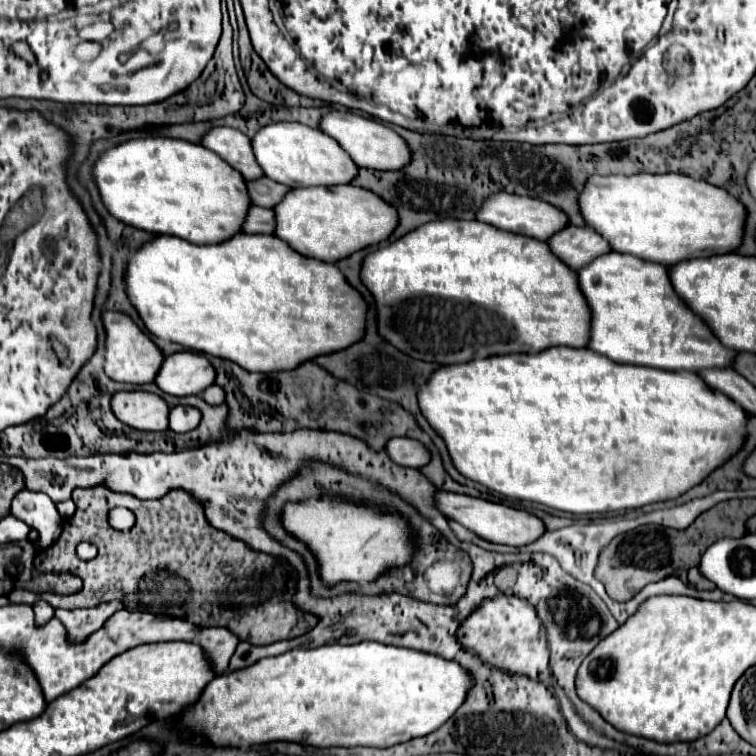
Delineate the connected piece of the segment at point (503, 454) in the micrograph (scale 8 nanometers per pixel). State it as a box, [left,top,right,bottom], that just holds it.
[416,346,746,514]

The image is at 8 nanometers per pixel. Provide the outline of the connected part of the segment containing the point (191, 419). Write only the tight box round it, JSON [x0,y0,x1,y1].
[168,406,200,432]

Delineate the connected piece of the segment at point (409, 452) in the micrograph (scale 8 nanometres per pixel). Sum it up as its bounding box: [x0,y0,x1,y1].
[386,438,430,468]

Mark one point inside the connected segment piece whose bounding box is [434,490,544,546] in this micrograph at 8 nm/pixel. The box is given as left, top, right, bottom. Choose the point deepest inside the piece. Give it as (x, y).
(494, 522)

